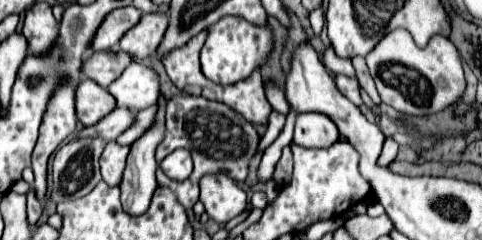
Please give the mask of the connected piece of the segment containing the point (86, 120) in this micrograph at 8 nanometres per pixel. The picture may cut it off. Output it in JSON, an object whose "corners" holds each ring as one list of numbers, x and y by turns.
{"corners":[[82,79,76,87,76,117,86,125,92,127,104,115,116,109,116,99,108,95,108,89,92,83,90,79]]}

